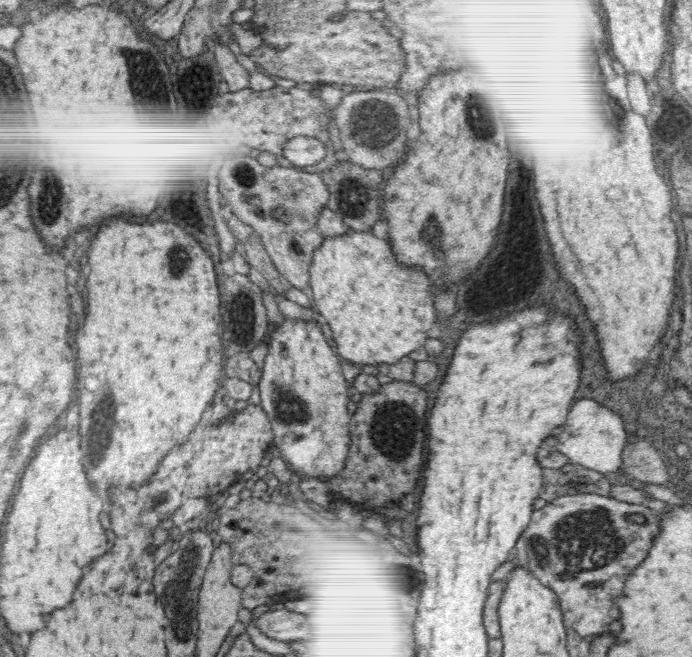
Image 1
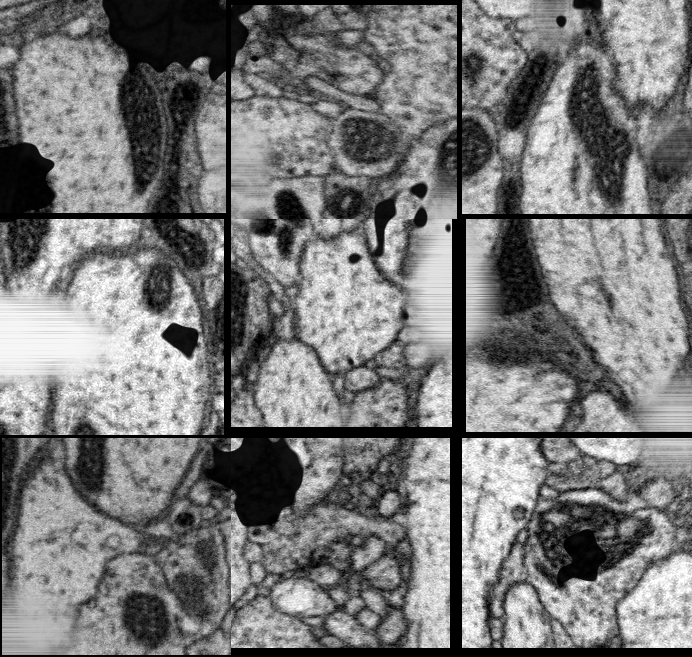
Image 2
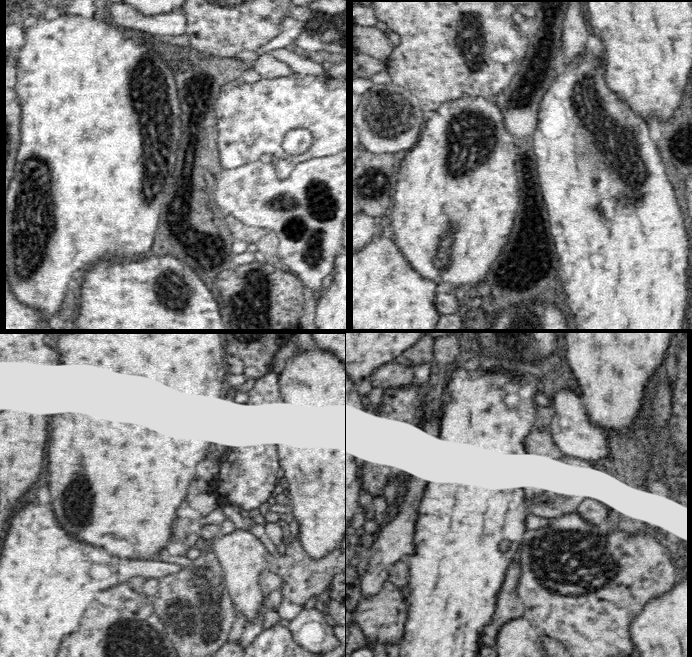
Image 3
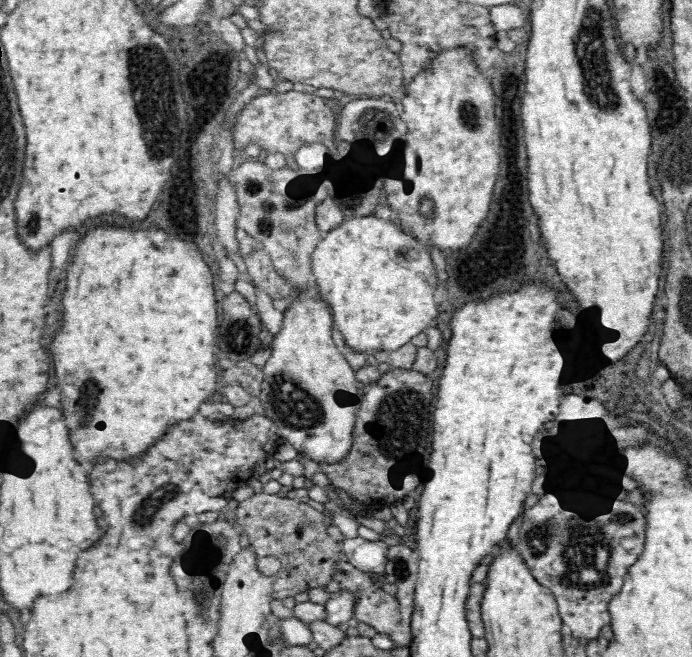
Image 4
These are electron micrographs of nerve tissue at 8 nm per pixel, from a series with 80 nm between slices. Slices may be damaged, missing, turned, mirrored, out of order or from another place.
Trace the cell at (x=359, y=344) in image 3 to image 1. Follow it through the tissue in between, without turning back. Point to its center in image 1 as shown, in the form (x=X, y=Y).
(x=376, y=308)

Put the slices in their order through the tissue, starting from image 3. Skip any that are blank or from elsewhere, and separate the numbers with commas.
3, 2, 1, 4

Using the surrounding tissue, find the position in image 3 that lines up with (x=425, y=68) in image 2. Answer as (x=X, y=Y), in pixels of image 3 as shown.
(x=431, y=34)

